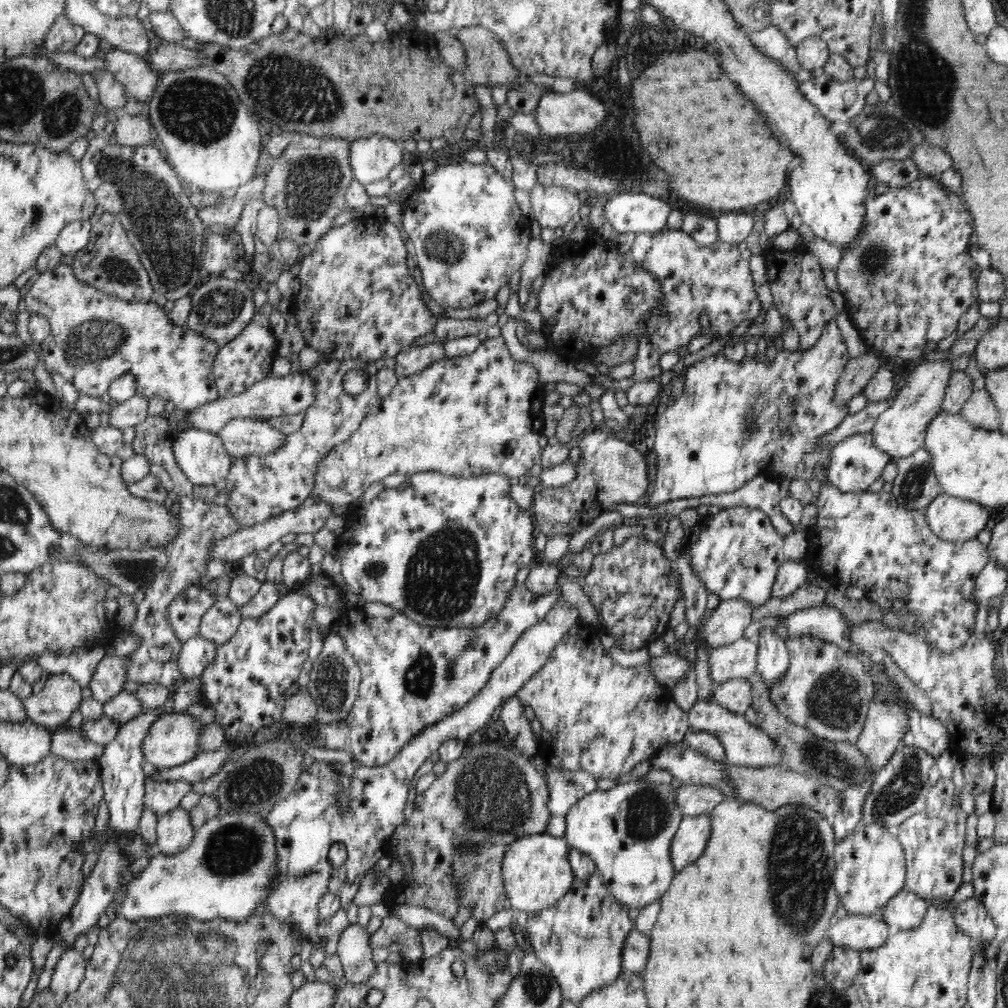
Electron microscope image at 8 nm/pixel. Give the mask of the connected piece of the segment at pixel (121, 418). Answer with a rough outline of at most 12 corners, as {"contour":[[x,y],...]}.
{"contour":[[136,394],[114,404],[109,425],[138,428],[149,416],[149,399]]}

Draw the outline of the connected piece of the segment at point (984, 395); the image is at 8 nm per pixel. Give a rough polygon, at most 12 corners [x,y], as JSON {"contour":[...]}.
{"contour":[[980,384],[960,416],[978,429],[997,431],[999,413]]}

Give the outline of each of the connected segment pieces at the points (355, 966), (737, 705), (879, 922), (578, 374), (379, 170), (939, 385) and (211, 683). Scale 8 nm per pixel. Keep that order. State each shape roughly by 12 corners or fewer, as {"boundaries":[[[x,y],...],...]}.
{"boundaries":[[[360,925],[341,934],[337,954],[345,982],[368,981],[375,966],[371,934]],[[734,678],[712,697],[722,708],[744,715],[752,707],[752,685]],[[881,914],[850,915],[827,931],[833,946],[858,952],[888,941]],[[516,317],[501,327],[512,358],[534,365],[540,384],[569,382],[592,386],[586,371],[556,352],[524,348]],[[376,133],[350,142],[353,178],[382,180],[404,157],[402,142]],[[948,359],[916,364],[871,431],[892,462],[943,411]],[[284,594],[202,670],[229,745],[282,721],[316,607]]]}

